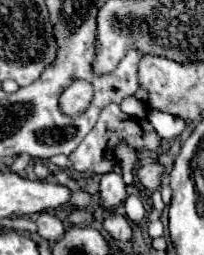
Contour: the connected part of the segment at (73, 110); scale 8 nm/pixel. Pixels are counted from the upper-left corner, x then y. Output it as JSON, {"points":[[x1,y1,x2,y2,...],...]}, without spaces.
{"points":[[76,82,72,84,60,98,60,108,64,114,68,116,78,116,86,106,88,102,92,100,92,92,88,92,88,88,84,90,82,88,84,84,82,82]]}

